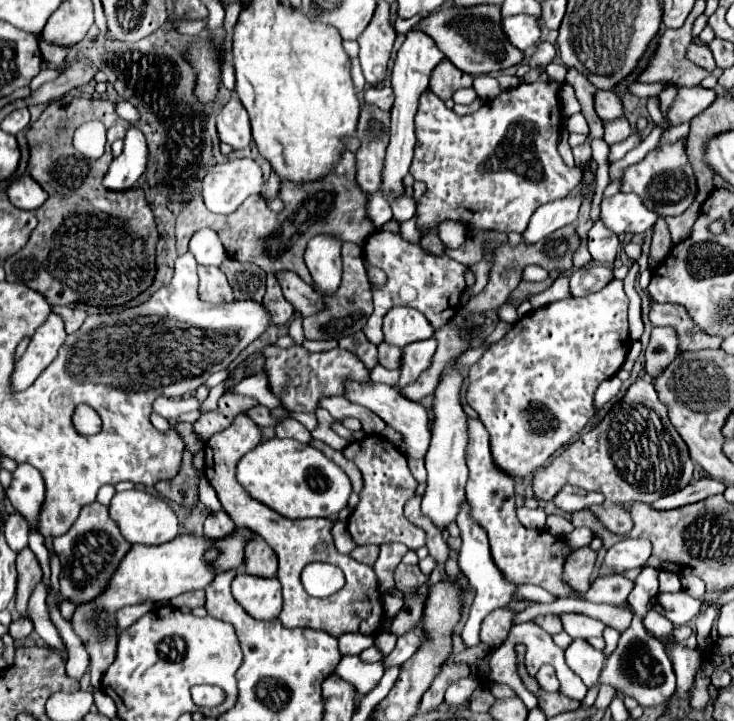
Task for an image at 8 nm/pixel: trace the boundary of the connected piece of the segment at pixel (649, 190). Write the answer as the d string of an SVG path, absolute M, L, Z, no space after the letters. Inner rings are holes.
M682 139L682 143L664 143L662 147L652 149L640 163L626 167L620 177L620 191L638 193L644 199L646 207L658 211L662 217L684 213L698 193L696 175L686 155L686 139Z

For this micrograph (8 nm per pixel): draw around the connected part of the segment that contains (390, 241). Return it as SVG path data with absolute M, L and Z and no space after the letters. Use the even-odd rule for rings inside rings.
M374 231L364 243L364 263L370 267L378 267L386 273L386 283L382 287L372 285L374 297L374 313L370 315L364 333L368 341L382 343L382 322L386 311L396 305L408 305L426 315L426 319L434 325L434 329L448 323L460 309L460 297L464 291L464 273L466 265L446 257L432 257L422 251L418 243L406 241L400 233L392 231Z

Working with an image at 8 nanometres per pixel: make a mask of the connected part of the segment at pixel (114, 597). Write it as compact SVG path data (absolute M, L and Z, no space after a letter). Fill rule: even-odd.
M248 529L236 531L228 537L224 537L218 543L212 543L202 537L194 535L180 535L164 545L158 547L146 547L146 545L132 545L128 555L122 559L118 565L118 571L114 571L114 579L106 583L106 591L94 599L94 603L82 603L82 607L76 605L76 611L70 619L70 625L74 633L82 639L88 655L90 655L90 675L92 675L92 685L98 689L102 675L106 673L106 667L114 663L116 655L116 643L118 643L118 633L116 633L116 611L126 607L126 605L136 605L136 603L158 603L158 601L170 601L178 597L180 593L186 591L196 591L204 589L216 571L228 571L228 569L240 569L244 565L244 545L248 539L252 539L254 533ZM206 547L218 547L222 553L214 561L214 565L206 565L204 551Z

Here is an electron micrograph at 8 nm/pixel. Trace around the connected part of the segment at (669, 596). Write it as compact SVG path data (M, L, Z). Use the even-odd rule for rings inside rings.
M676 591L676 593L656 593L650 601L648 601L648 609L660 605L662 607L662 615L666 615L666 619L670 619L676 627L686 625L688 621L692 621L700 609L702 603L692 599L686 591Z

